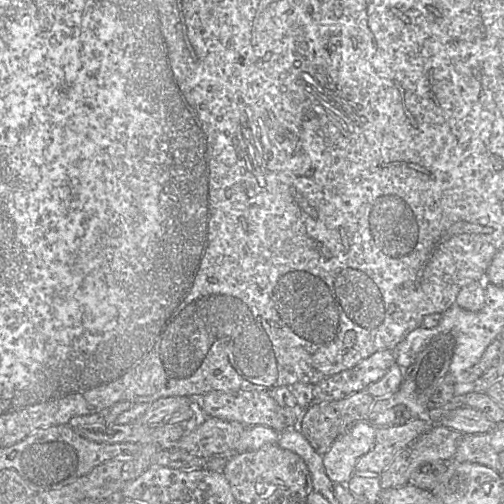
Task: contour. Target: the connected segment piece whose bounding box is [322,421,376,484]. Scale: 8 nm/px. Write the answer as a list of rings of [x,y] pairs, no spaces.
[[[357,422],[338,437],[323,457],[326,474],[332,483],[348,483],[359,458],[368,453],[375,441],[376,427]]]

